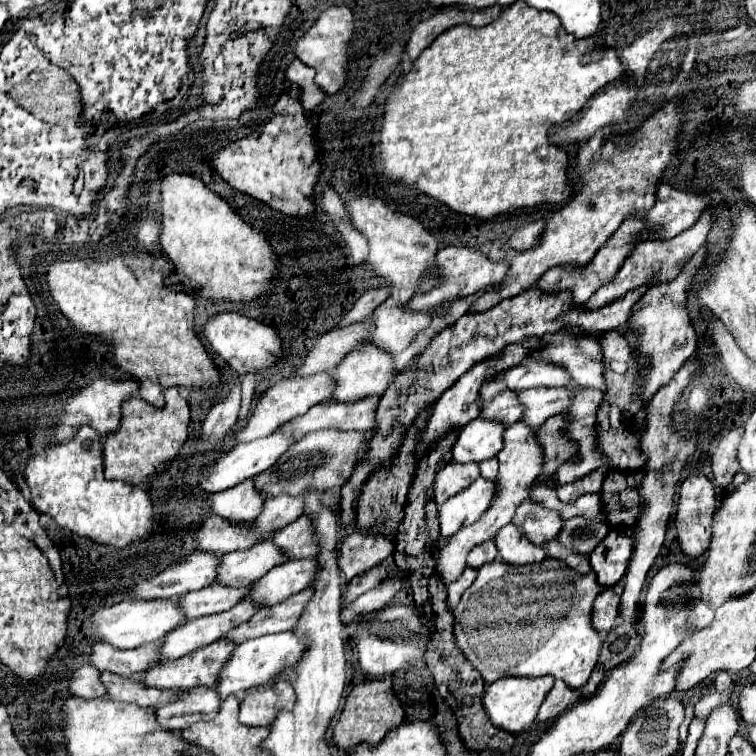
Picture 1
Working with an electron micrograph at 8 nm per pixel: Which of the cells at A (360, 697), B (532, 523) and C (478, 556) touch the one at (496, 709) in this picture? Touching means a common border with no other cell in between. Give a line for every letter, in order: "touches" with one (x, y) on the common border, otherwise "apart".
A: apart
B: apart
C: apart

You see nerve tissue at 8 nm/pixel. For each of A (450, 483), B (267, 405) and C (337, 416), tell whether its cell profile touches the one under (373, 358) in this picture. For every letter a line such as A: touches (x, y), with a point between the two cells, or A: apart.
A: apart
B: touches (335, 383)
C: touches (354, 400)

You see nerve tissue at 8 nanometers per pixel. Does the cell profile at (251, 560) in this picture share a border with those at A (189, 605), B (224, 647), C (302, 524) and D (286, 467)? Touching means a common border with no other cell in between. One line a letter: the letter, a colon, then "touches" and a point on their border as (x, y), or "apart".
A: touches (232, 586)
B: apart
C: touches (282, 549)
D: apart

